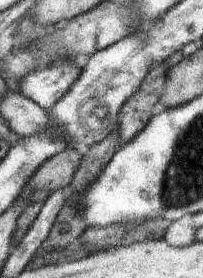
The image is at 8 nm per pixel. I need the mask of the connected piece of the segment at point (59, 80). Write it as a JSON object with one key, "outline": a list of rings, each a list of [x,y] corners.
{"outline":[[[63,61],[62,66],[46,66],[28,76],[23,76],[20,91],[25,98],[51,110],[73,87],[82,68],[72,61]]]}

